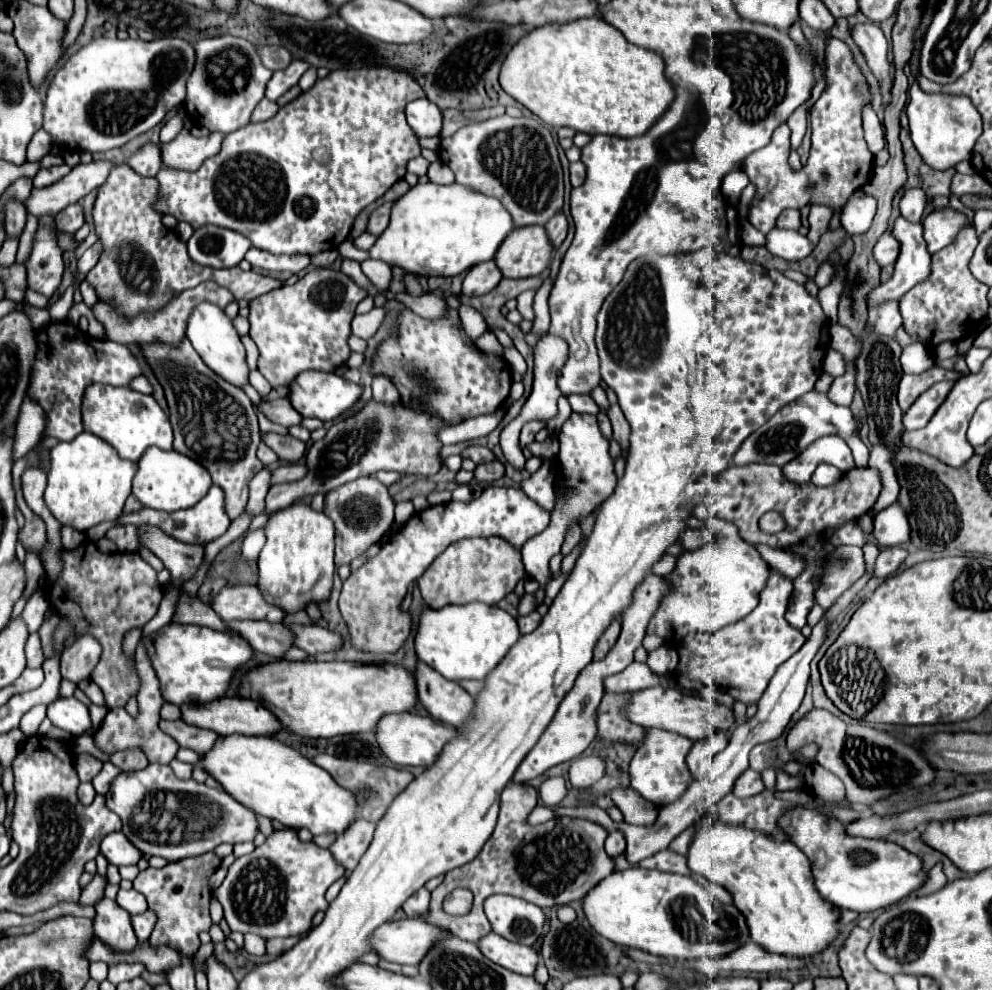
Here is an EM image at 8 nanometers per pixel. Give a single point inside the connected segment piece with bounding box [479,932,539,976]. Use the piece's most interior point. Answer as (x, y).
(523, 960)

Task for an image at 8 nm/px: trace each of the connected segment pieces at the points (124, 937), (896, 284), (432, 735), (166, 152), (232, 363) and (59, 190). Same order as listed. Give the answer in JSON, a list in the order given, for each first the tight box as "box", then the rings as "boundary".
[{"box":[93,898,137,954],"boundary":[[[103,898],[95,906],[97,916],[93,920],[95,936],[117,954],[129,954],[137,946],[137,938],[131,928],[131,916],[115,900]]]},{"box":[869,216,931,306],"boundary":[[[899,216],[891,230],[893,238],[899,242],[899,258],[895,262],[895,270],[889,282],[877,286],[869,296],[869,306],[901,298],[907,290],[911,290],[919,280],[927,278],[931,254],[927,252],[925,240],[923,240],[923,226],[921,222],[909,222],[903,216]]]},{"box":[377,712,459,768],"boundary":[[[413,712],[391,714],[391,716],[385,716],[377,724],[379,746],[381,746],[383,754],[397,766],[423,766],[423,768],[433,766],[437,762],[437,758],[441,756],[443,746],[447,742],[451,742],[453,738],[457,738],[457,734],[459,732],[455,728],[443,726],[443,724],[435,722],[433,718],[423,718]]]},{"box":[161,128,223,172],"boundary":[[[183,128],[175,140],[161,144],[161,160],[165,168],[195,172],[203,160],[219,152],[223,136],[219,132],[207,138],[195,138],[187,128]]]},{"box":[187,302,249,386],"boundary":[[[199,302],[187,320],[187,338],[197,350],[197,354],[203,358],[203,362],[213,372],[223,376],[223,380],[231,380],[231,384],[235,386],[243,386],[247,382],[249,370],[245,364],[245,348],[231,318],[225,314],[223,308],[213,302]]]},{"box":[25,160,117,218],"boundary":[[[93,160],[89,164],[79,164],[63,180],[51,184],[51,188],[35,188],[25,200],[25,208],[37,218],[43,216],[43,212],[51,212],[51,216],[55,216],[59,210],[75,204],[91,190],[97,190],[101,184],[105,184],[111,168],[115,166],[117,164],[111,160]]]}]

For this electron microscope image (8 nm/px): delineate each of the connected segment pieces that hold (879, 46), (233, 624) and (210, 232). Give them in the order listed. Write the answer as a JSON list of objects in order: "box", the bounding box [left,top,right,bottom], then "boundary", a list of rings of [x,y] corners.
[{"box":[851,22,893,108],"boundary":[[[873,22],[867,24],[857,24],[855,30],[851,32],[855,44],[861,48],[871,72],[879,80],[881,86],[881,96],[883,96],[883,108],[891,104],[891,90],[893,90],[893,80],[891,80],[891,64],[887,60],[887,50],[889,44],[881,32],[881,28]]]},{"box":[225,620,291,658],"boundary":[[[231,620],[225,626],[239,636],[243,636],[255,650],[281,658],[287,648],[291,648],[291,632],[283,624],[273,624],[267,620]]]},{"box":[187,224,251,268],"boundary":[[[205,224],[193,232],[187,240],[187,248],[191,260],[203,266],[231,268],[243,260],[245,252],[251,248],[251,242],[235,230]]]}]

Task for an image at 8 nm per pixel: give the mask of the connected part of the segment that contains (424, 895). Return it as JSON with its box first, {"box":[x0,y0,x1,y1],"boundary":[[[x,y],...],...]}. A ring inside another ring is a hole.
{"box":[403,888,429,918],"boundary":[[[421,888],[417,890],[405,904],[403,904],[403,910],[409,918],[419,918],[427,912],[429,908],[429,890],[427,888]]]}

